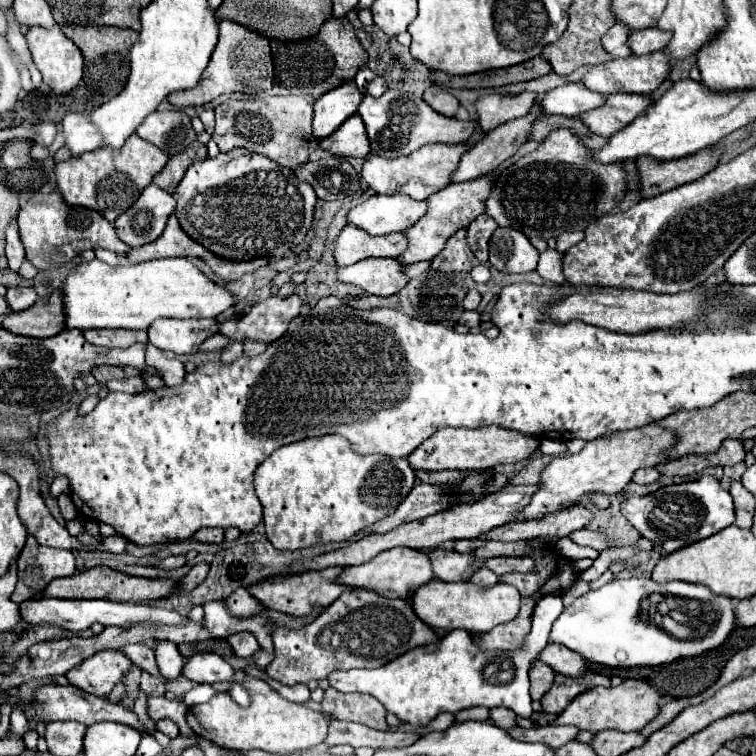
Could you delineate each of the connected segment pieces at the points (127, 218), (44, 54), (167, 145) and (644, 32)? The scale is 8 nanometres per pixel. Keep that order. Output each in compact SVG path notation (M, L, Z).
M150 183L142 191L138 201L116 219L114 227L118 231L118 237L126 245L140 247L160 237L174 209L176 209L176 199L158 185Z
M54 25L50 29L44 27L30 27L30 31L26 33L26 41L34 59L34 65L38 67L38 71L42 73L44 83L50 87L52 93L56 95L66 95L70 93L82 79L82 53L80 49L62 33L60 25Z
M154 111L136 129L136 135L154 143L168 155L184 151L196 139L190 117L184 111Z
M656 27L650 29L640 29L636 33L630 33L628 37L628 47L632 51L632 55L650 55L654 51L660 51L668 45L672 33L668 31L660 31Z

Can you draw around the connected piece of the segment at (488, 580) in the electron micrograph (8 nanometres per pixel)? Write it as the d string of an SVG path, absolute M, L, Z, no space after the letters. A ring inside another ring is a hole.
M480 569L478 573L472 575L470 581L476 583L476 585L480 585L480 587L490 587L490 585L496 585L498 583L498 575L492 573L490 569Z

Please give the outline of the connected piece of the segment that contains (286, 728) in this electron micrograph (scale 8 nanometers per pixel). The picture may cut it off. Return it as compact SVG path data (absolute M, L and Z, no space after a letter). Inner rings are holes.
M247 676L242 685L250 693L250 707L238 707L228 695L220 693L208 703L188 709L188 723L198 737L226 749L262 749L274 755L290 755L294 751L312 749L326 739L328 725L322 713L284 699L260 678Z

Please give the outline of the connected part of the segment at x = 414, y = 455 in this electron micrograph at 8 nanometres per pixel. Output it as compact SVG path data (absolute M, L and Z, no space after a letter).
M496 425L480 427L480 429L444 427L444 429L438 429L432 437L428 437L422 445L418 445L406 459L416 471L418 469L422 471L444 471L444 469L482 471L482 469L492 469L498 463L518 463L530 457L536 449L538 449L536 437L528 437L510 429L500 429Z

